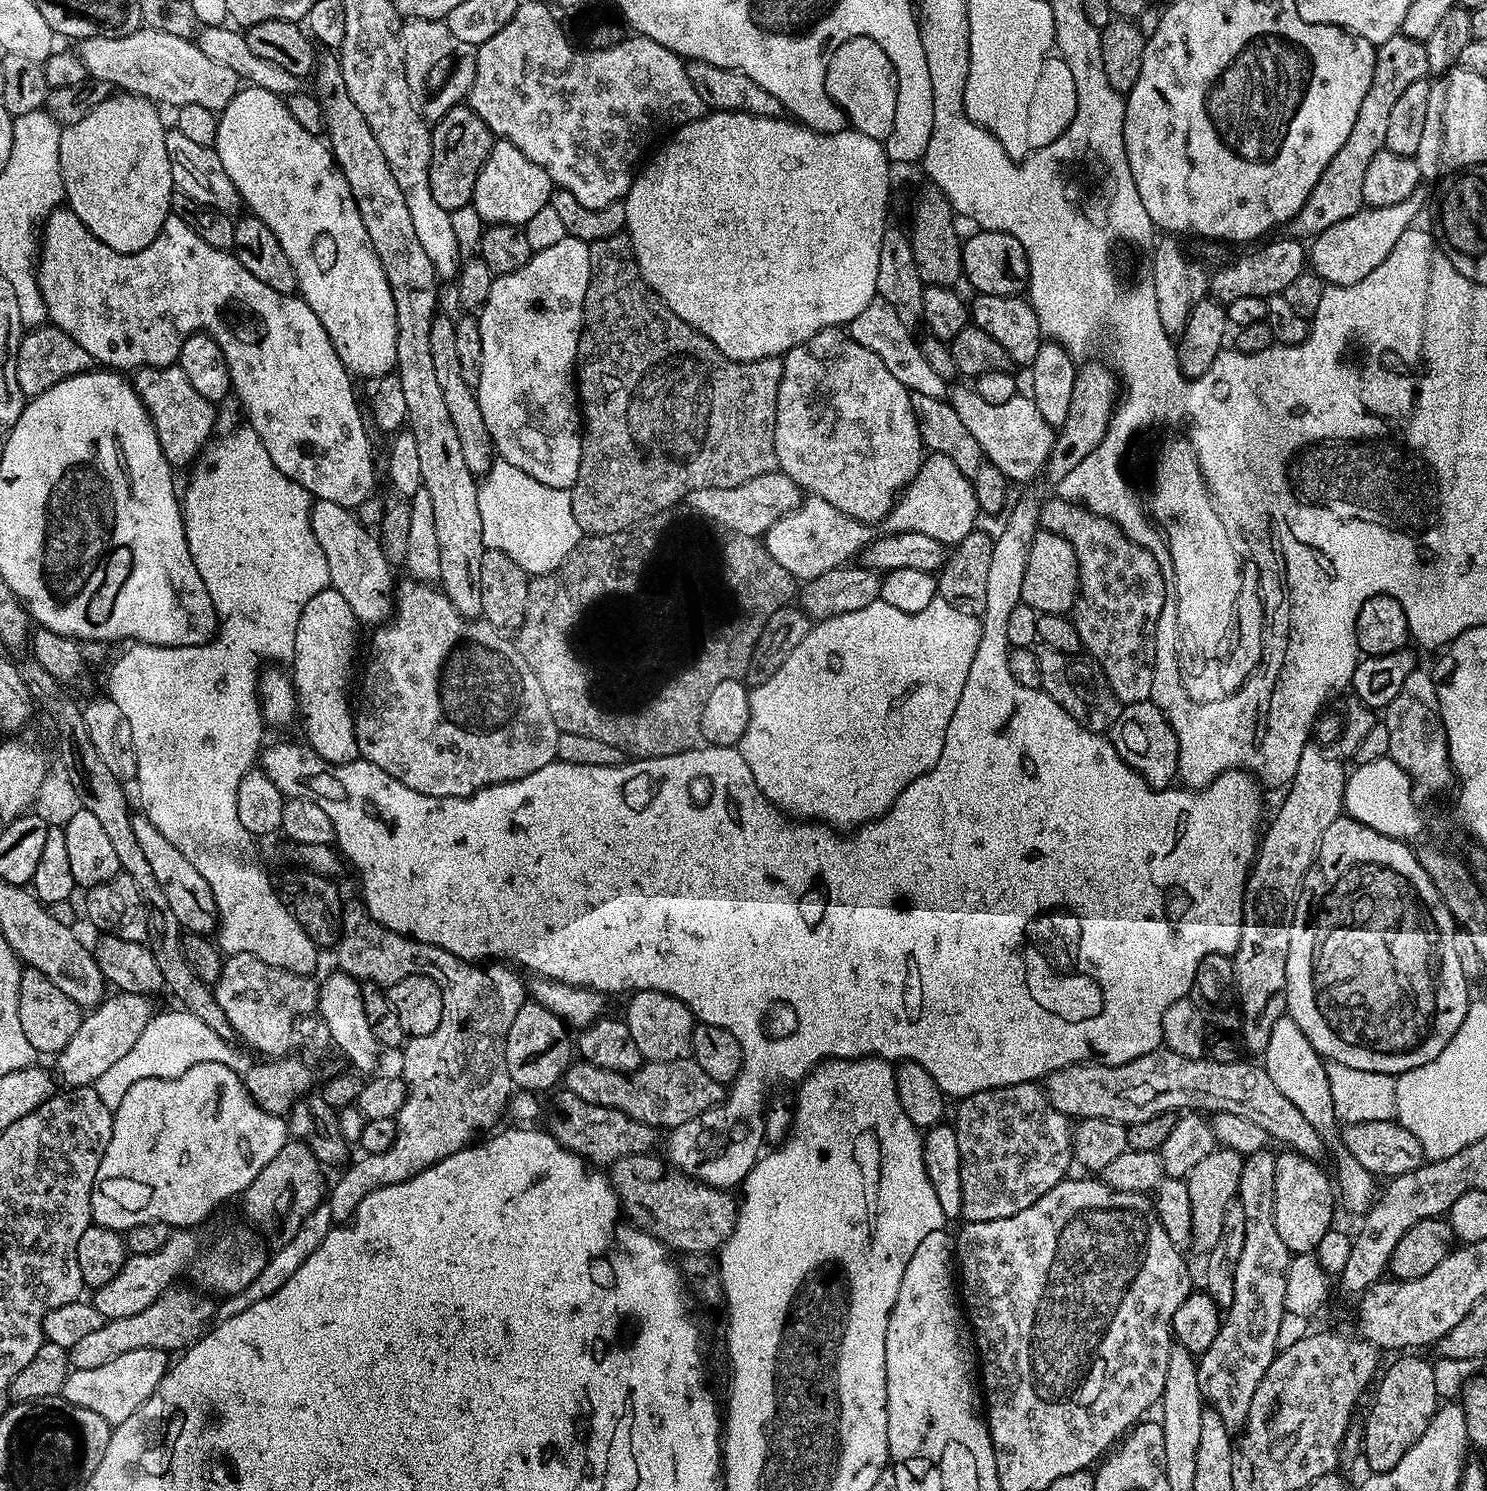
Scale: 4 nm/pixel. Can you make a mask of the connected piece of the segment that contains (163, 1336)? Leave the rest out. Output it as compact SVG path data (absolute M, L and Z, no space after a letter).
M176 1291L165 1292L153 1304L146 1306L146 1310L138 1310L138 1314L130 1314L130 1318L105 1320L98 1330L85 1335L83 1339L79 1339L76 1346L68 1349L69 1365L78 1370L95 1370L96 1367L111 1362L113 1358L118 1358L122 1354L130 1354L130 1350L153 1348L176 1354L195 1344L205 1329L209 1327L208 1319L211 1318L212 1312L214 1316L214 1304L212 1308L210 1301L203 1300L202 1297L195 1296L192 1292Z

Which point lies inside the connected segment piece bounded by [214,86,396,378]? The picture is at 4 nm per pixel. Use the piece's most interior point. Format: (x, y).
(287, 177)

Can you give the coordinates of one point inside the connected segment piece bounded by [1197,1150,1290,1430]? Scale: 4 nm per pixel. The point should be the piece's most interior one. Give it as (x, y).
(1229, 1370)

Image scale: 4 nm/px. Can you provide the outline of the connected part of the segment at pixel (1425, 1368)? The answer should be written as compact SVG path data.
M1420 1354L1397 1356L1400 1357L1385 1372L1383 1369L1375 1385L1376 1401L1362 1429L1362 1455L1372 1472L1388 1472L1398 1466L1402 1454L1406 1454L1406 1450L1410 1450L1410 1446L1426 1434L1426 1426L1438 1407L1433 1365L1424 1361Z

